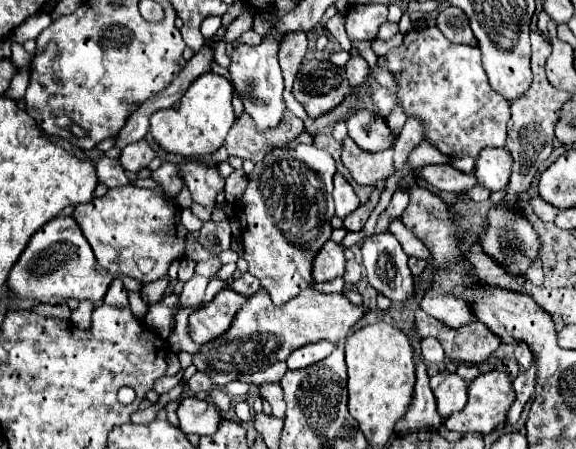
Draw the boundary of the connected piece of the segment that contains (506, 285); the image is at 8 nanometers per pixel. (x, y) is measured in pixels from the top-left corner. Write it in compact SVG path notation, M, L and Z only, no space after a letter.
M475 243L471 247L471 251L467 253L467 259L475 267L479 281L483 281L487 285L503 285L503 289L521 291L523 285L527 283L525 275L511 277L511 273L507 273L507 269L503 269L503 265L499 265L497 261L493 261L493 257L487 257L487 253L483 253L483 247L479 243Z

